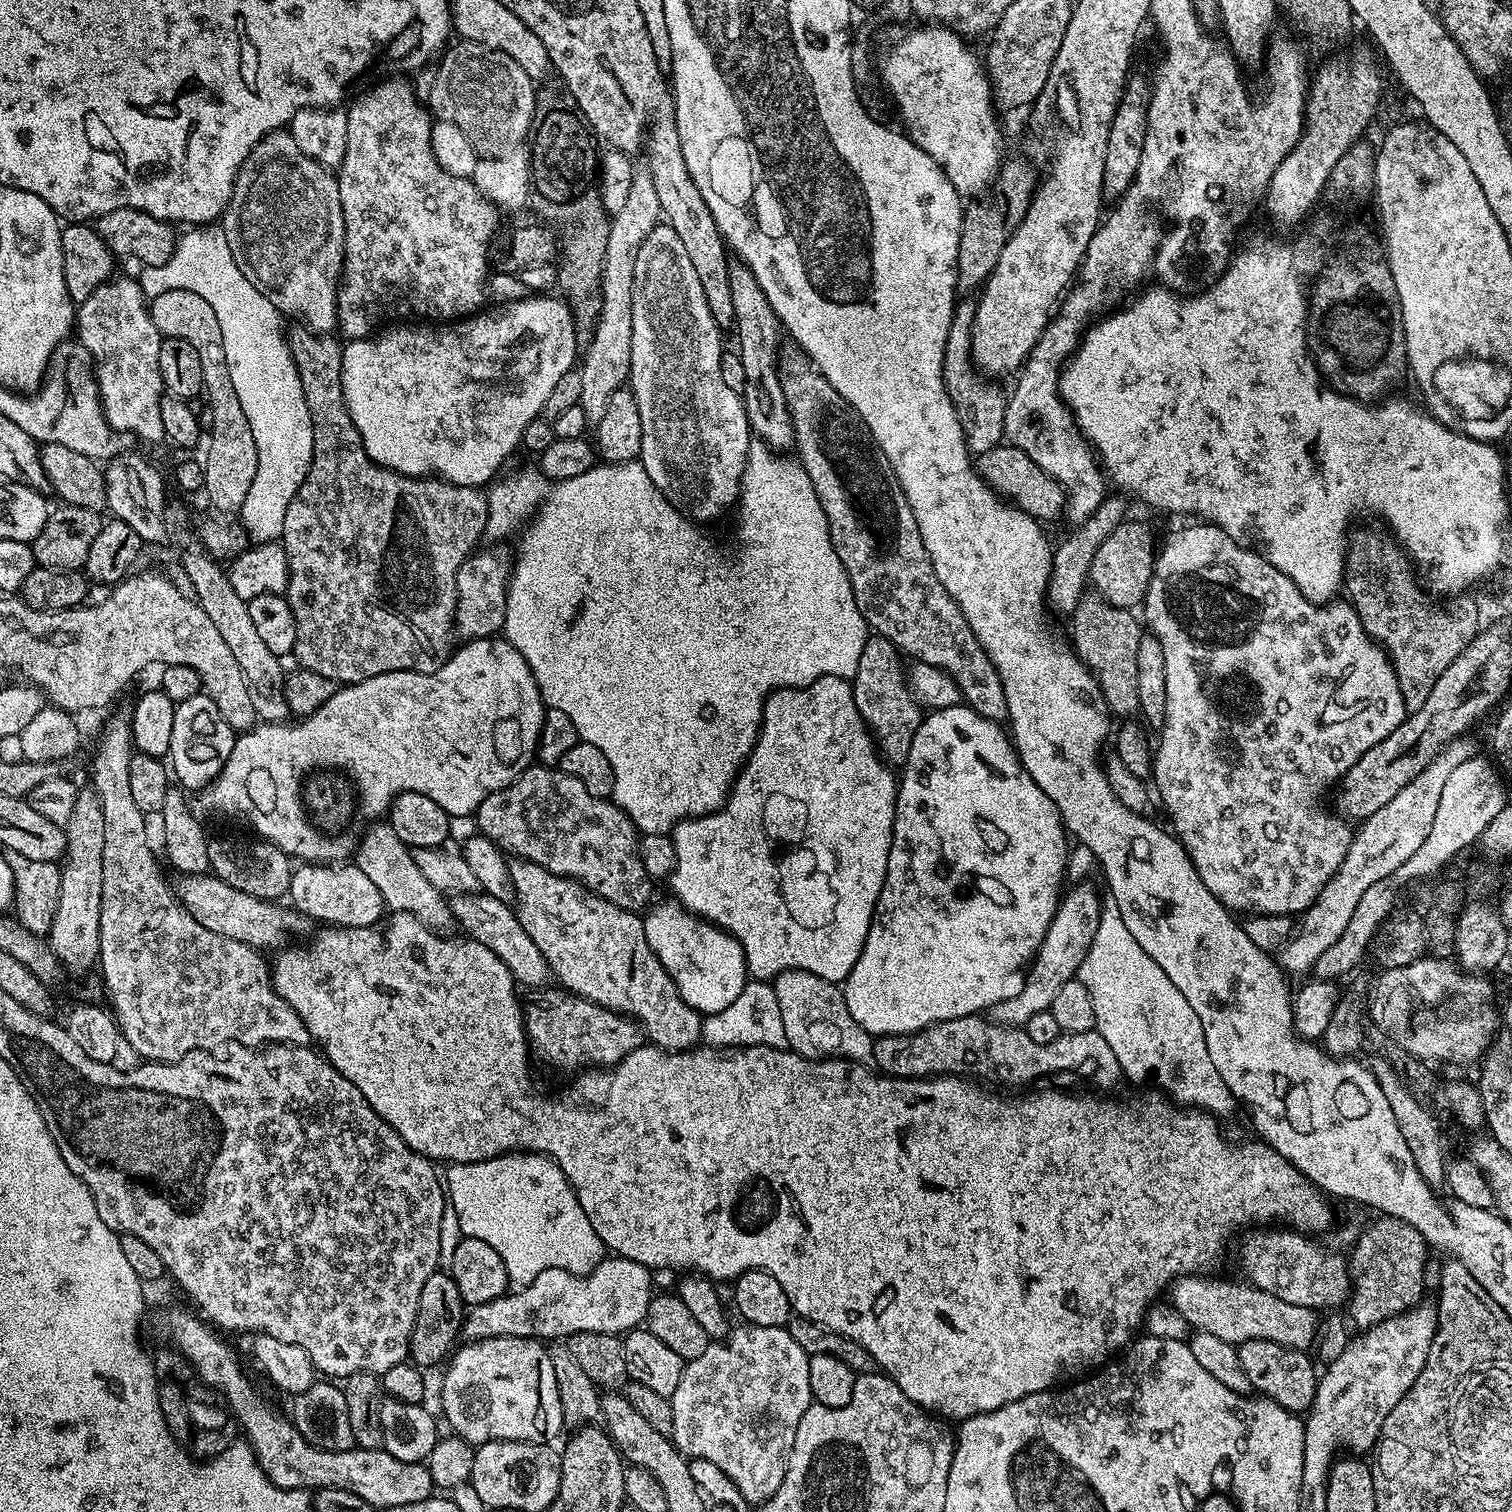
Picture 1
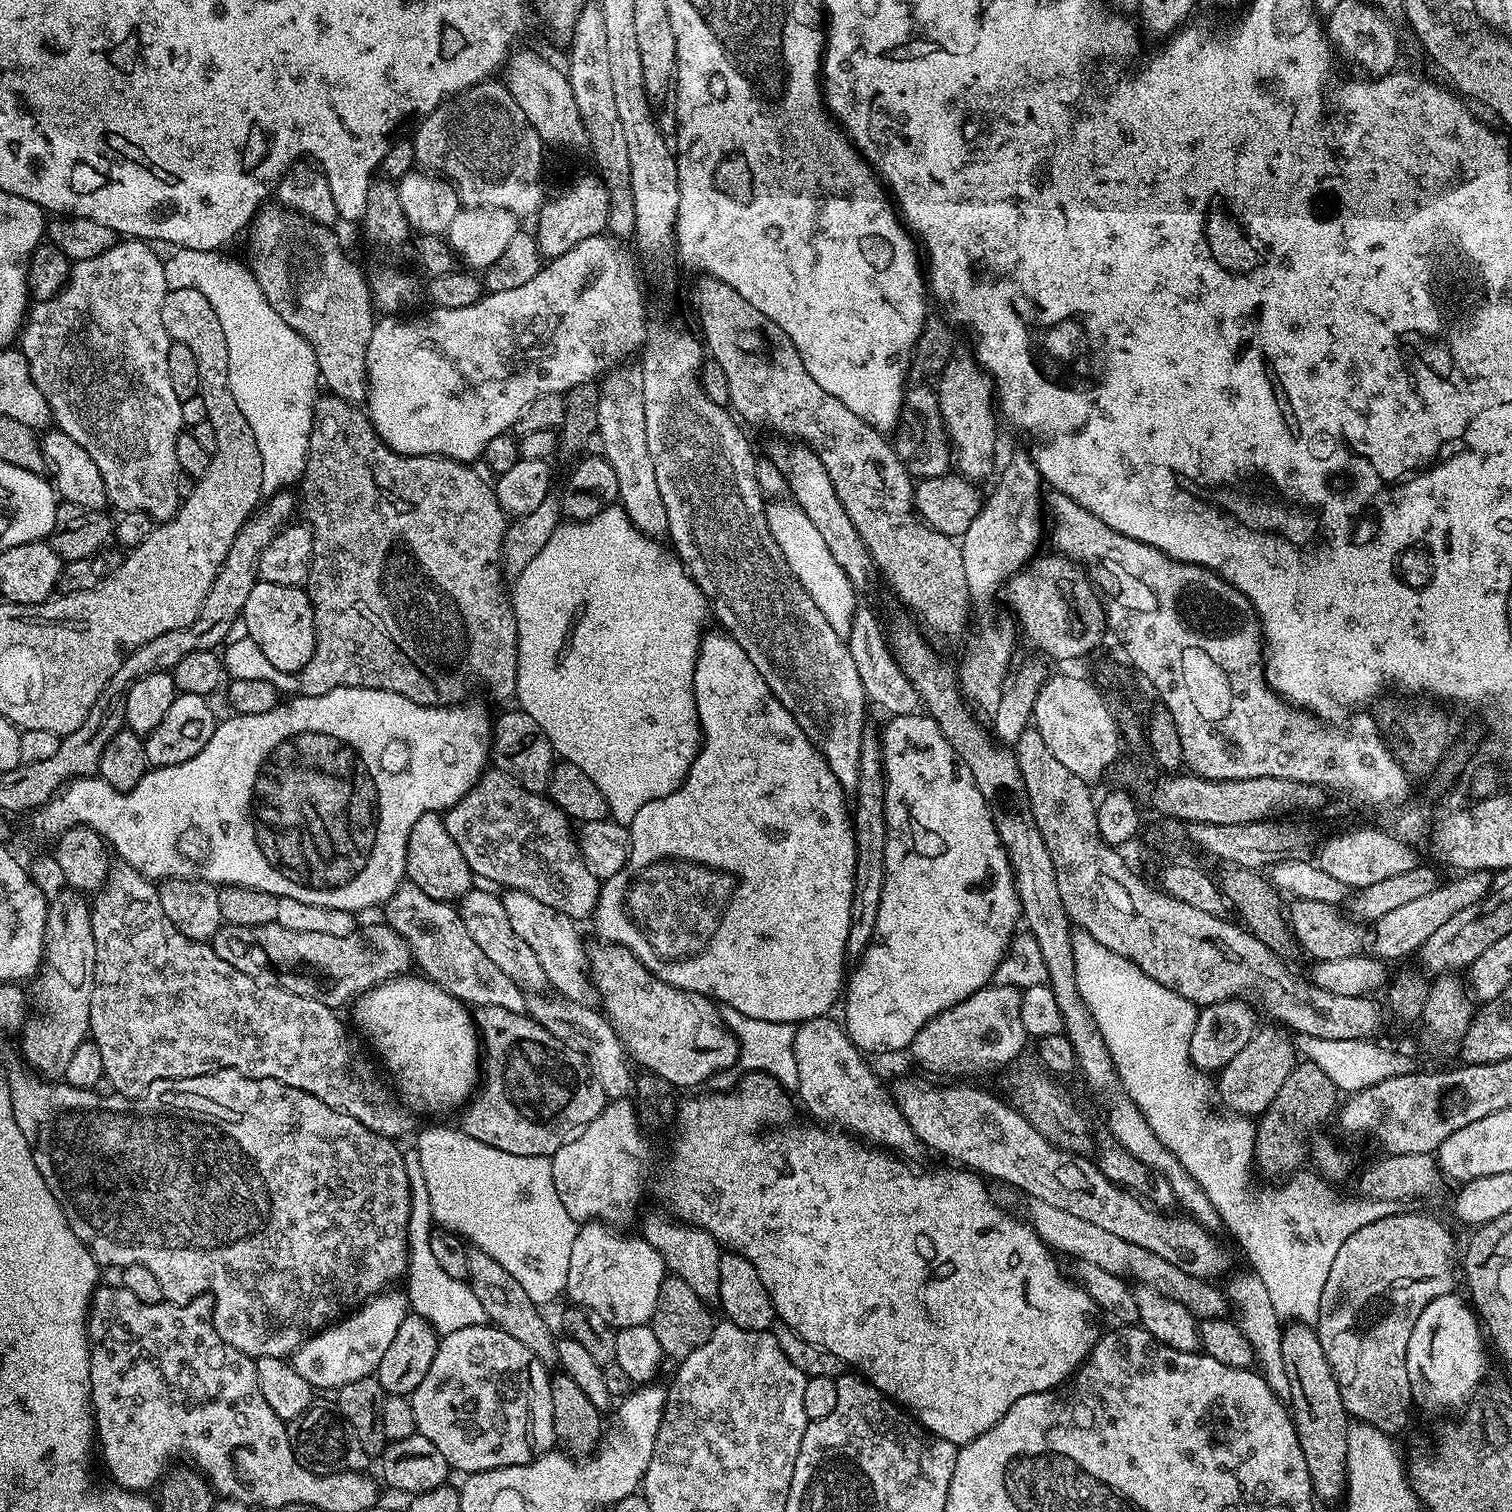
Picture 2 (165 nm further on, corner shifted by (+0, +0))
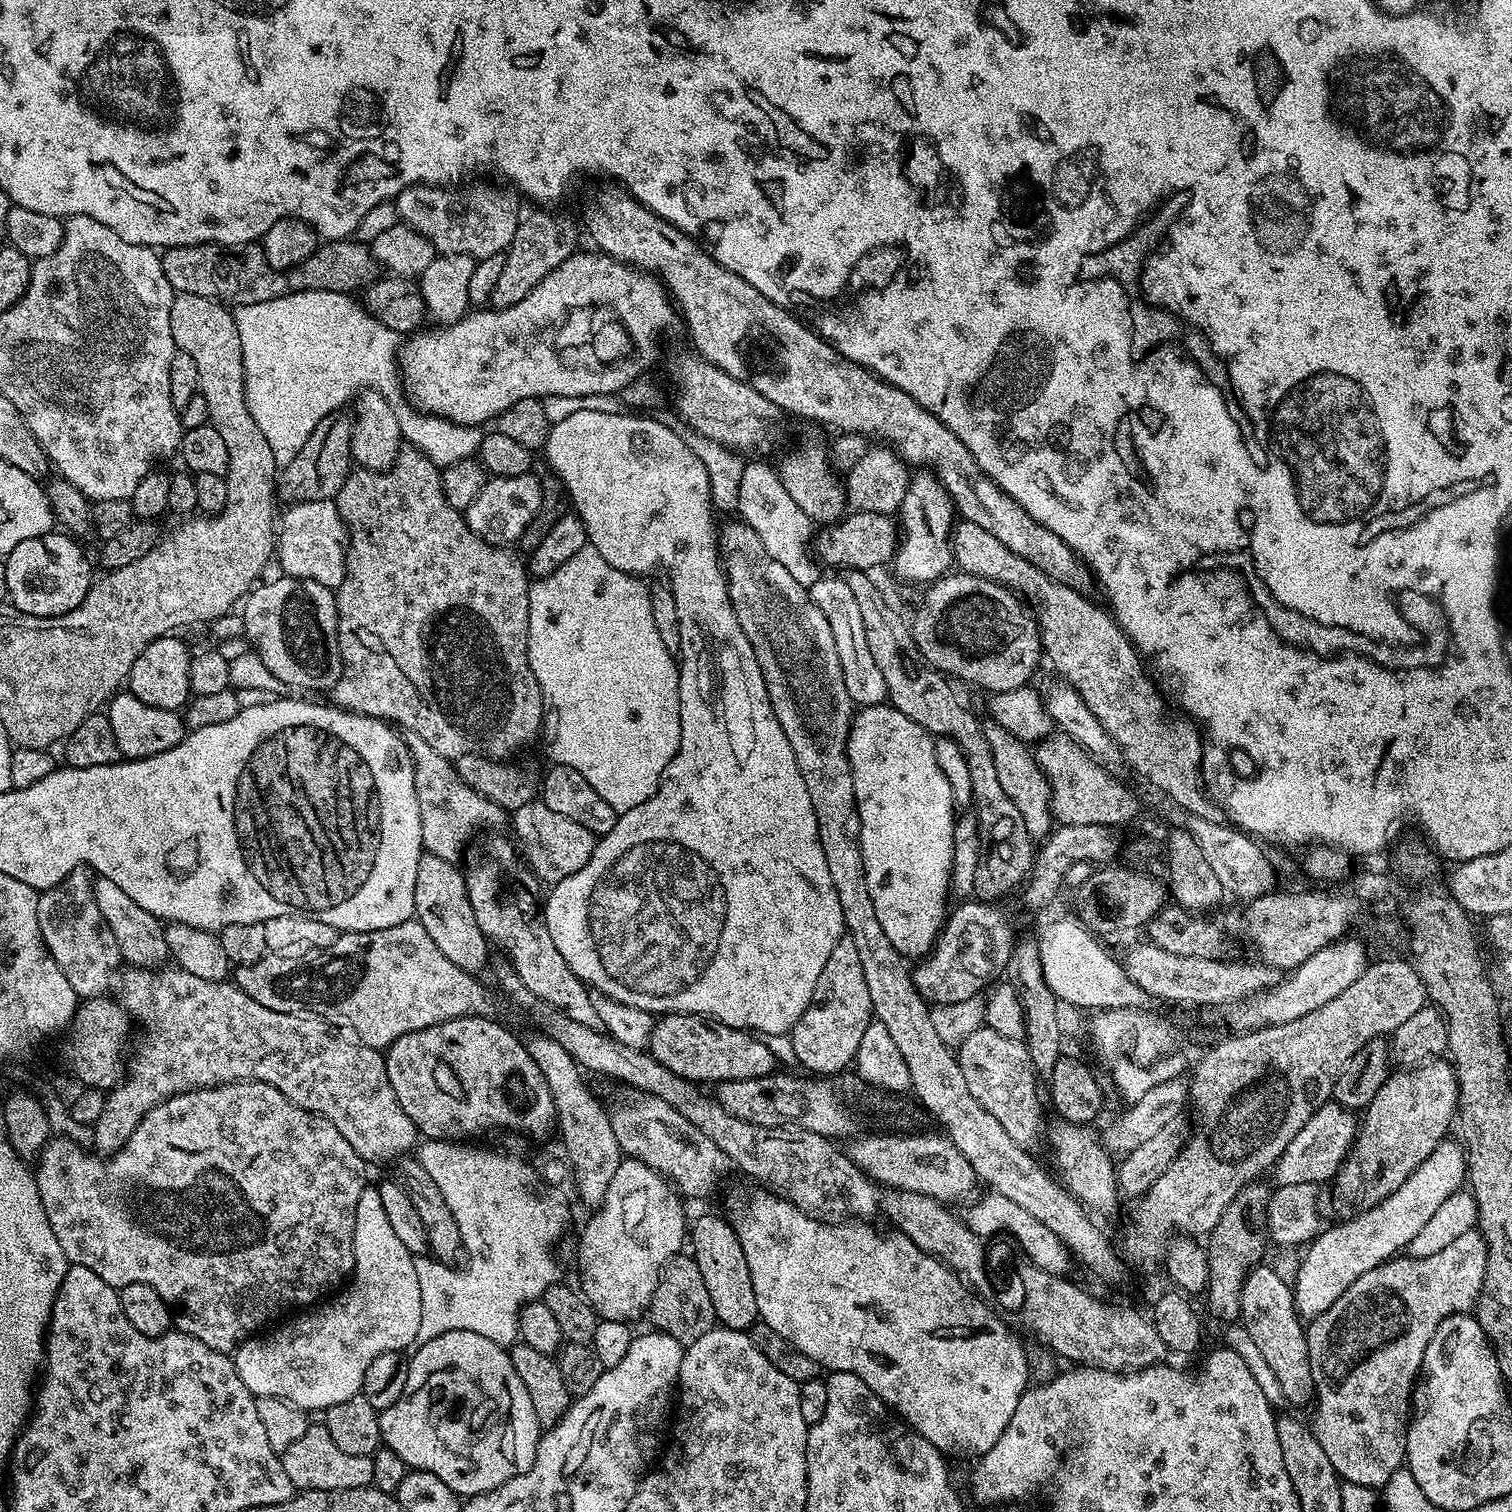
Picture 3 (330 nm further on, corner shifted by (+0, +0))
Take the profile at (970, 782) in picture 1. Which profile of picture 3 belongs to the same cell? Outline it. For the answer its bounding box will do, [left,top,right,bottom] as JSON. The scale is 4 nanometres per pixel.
[848,702,958,958]

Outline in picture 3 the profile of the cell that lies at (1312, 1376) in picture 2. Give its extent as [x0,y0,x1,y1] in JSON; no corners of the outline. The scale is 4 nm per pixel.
[1239,1267,1316,1405]

